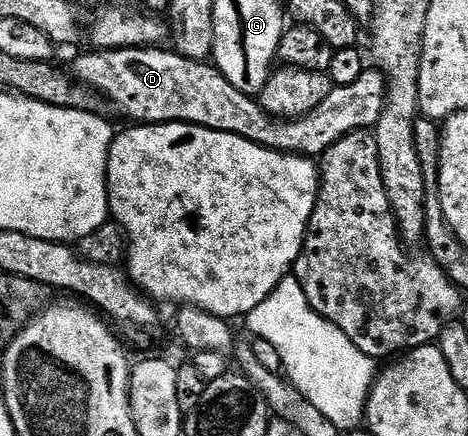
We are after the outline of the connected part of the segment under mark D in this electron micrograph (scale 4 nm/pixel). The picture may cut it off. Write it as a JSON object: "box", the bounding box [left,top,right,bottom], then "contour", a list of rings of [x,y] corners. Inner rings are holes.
{"box":[73,47,386,159],"contour":[[[166,47],[93,52],[75,59],[73,76],[99,98],[107,97],[124,116],[131,117],[131,122],[163,125],[165,121],[183,121],[203,125],[240,135],[257,145],[279,149],[281,153],[297,153],[311,159],[321,158],[344,135],[377,125],[386,102],[385,77],[377,71],[365,71],[351,86],[331,88],[328,99],[308,111],[308,115],[293,119],[272,117],[255,98],[244,95],[244,91],[236,91],[222,72],[206,61],[181,57]]]}

